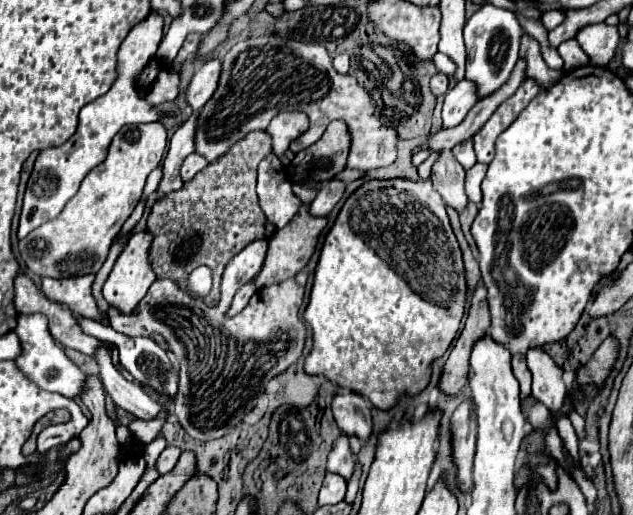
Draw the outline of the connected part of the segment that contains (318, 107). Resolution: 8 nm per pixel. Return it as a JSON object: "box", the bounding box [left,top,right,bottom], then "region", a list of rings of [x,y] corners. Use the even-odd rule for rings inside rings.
{"box":[194,37,396,171],"region":[[[282,37],[246,39],[236,43],[222,57],[222,73],[216,93],[198,115],[194,135],[196,153],[206,157],[208,163],[214,163],[250,131],[266,129],[272,117],[280,111],[304,111],[310,119],[308,131],[289,146],[294,154],[316,143],[330,121],[342,119],[352,137],[348,169],[366,171],[386,167],[396,159],[396,131],[380,123],[374,113],[372,97],[358,85],[356,77],[336,73],[332,59],[322,45],[308,45]]]}

